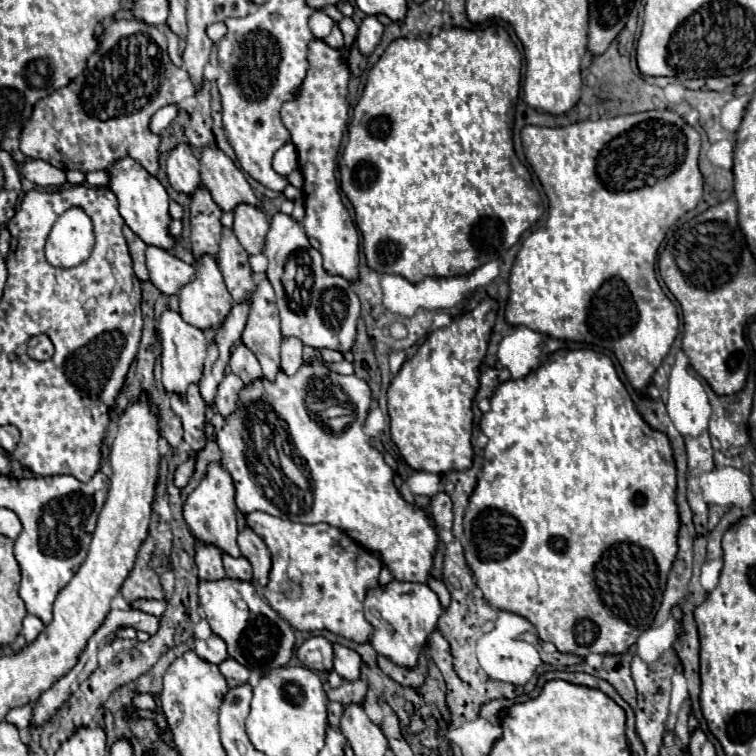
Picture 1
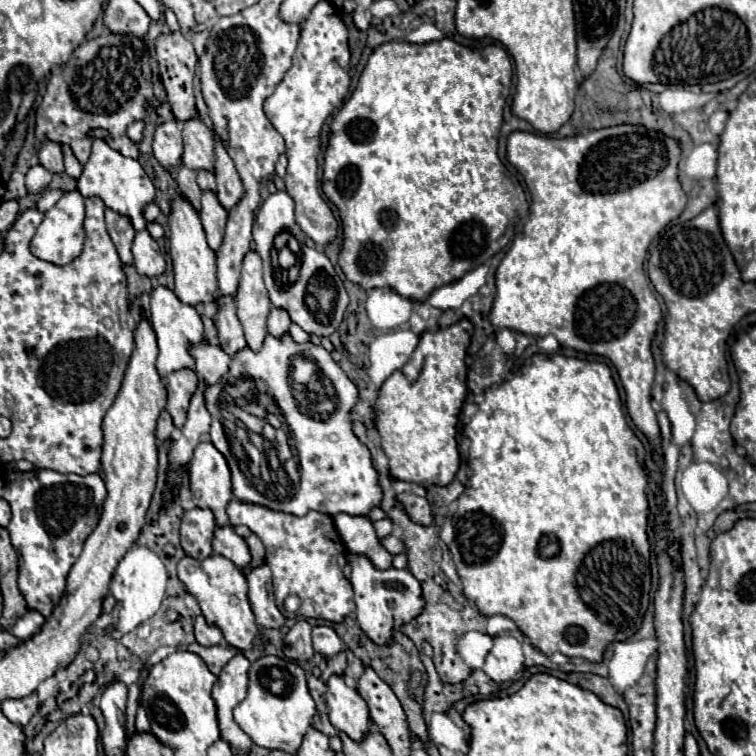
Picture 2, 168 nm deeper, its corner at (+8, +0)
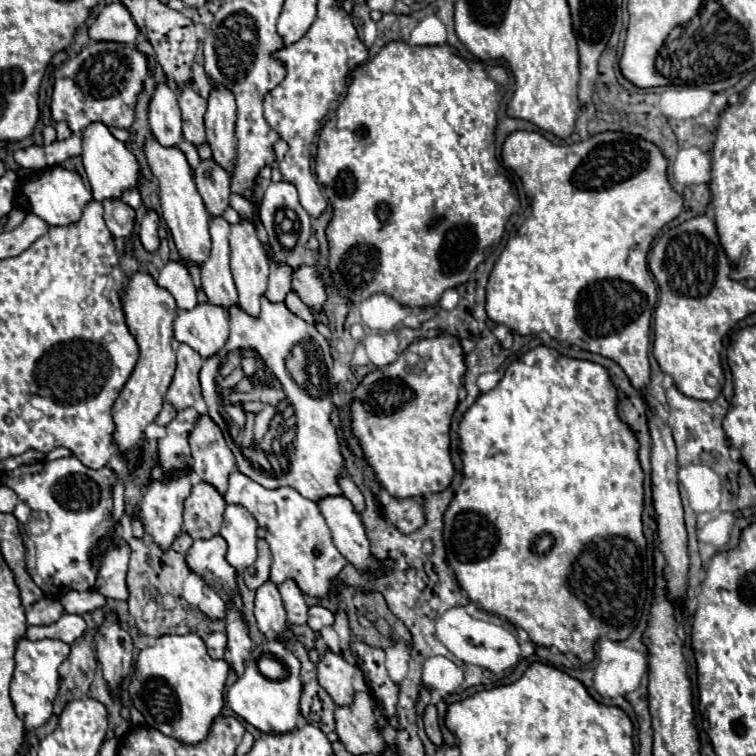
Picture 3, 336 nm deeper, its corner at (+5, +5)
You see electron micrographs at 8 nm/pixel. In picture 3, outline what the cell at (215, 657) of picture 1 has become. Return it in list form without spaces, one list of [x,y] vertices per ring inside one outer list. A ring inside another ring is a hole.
[[[205,586],[199,610],[205,612],[209,618],[223,620],[223,616],[225,616],[225,600],[217,594],[217,590],[213,586]]]

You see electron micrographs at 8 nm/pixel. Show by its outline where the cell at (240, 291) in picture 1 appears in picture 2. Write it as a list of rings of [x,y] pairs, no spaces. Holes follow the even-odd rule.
[[[204,191],[204,193],[202,193],[200,219],[202,219],[202,227],[204,227],[204,231],[206,231],[210,249],[212,249],[214,253],[218,253],[220,247],[222,247],[222,241],[224,241],[224,231],[226,231],[228,213],[226,213],[226,209],[222,209],[222,205],[218,203],[216,193],[212,193],[212,191]]]

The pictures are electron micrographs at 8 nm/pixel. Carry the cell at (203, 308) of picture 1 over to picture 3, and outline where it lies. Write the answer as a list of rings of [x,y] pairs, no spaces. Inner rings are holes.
[[[155,138],[145,142],[143,154],[147,158],[151,172],[159,180],[159,198],[161,198],[163,218],[171,230],[171,236],[177,244],[179,254],[185,260],[191,260],[195,264],[203,264],[205,256],[209,256],[209,216],[207,216],[203,200],[195,188],[193,170],[189,166],[185,154],[175,146],[169,146],[169,148],[161,146]]]

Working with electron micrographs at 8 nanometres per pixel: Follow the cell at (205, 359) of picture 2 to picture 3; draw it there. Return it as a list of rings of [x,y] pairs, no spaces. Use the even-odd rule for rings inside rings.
[[[211,302],[197,304],[191,310],[179,310],[175,320],[175,340],[189,344],[203,358],[213,356],[225,346],[229,336],[229,322],[225,320],[225,308]]]

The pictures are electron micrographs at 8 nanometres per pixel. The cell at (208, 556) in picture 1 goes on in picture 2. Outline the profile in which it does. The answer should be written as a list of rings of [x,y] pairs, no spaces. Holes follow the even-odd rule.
[[[190,509],[184,513],[180,527],[180,541],[188,557],[198,561],[210,557],[212,535],[214,535],[214,515],[208,509]]]

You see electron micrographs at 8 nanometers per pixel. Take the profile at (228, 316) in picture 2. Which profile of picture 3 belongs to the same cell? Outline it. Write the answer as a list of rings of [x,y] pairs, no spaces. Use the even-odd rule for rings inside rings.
[[[221,216],[209,218],[209,236],[211,236],[211,254],[201,264],[201,282],[203,290],[213,304],[227,308],[237,302],[237,290],[233,276],[229,272],[229,222]]]

